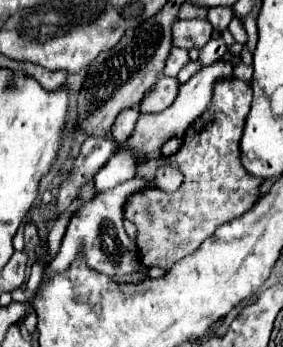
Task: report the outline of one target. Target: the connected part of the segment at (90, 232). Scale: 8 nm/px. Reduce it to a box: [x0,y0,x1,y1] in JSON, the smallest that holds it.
[50,178,146,278]

